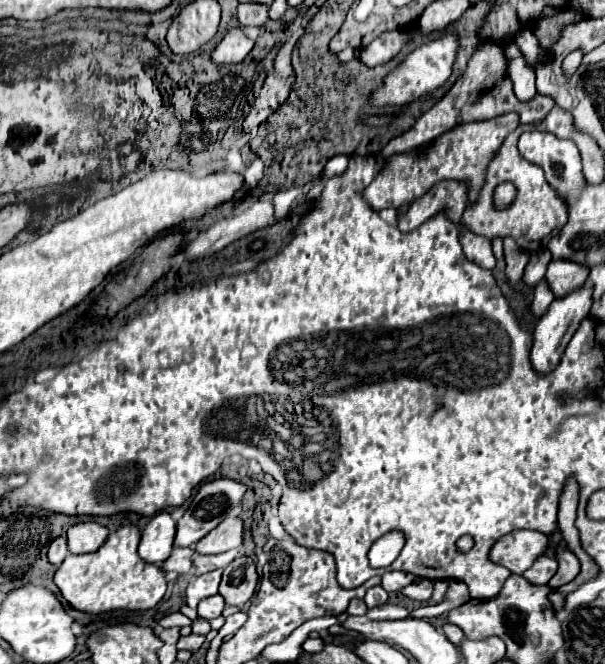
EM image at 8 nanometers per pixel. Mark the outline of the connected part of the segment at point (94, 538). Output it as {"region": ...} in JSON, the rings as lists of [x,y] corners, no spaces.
{"region":[[[79,522],[67,530],[69,552],[73,554],[87,554],[95,552],[109,536],[109,530],[97,522]]]}

